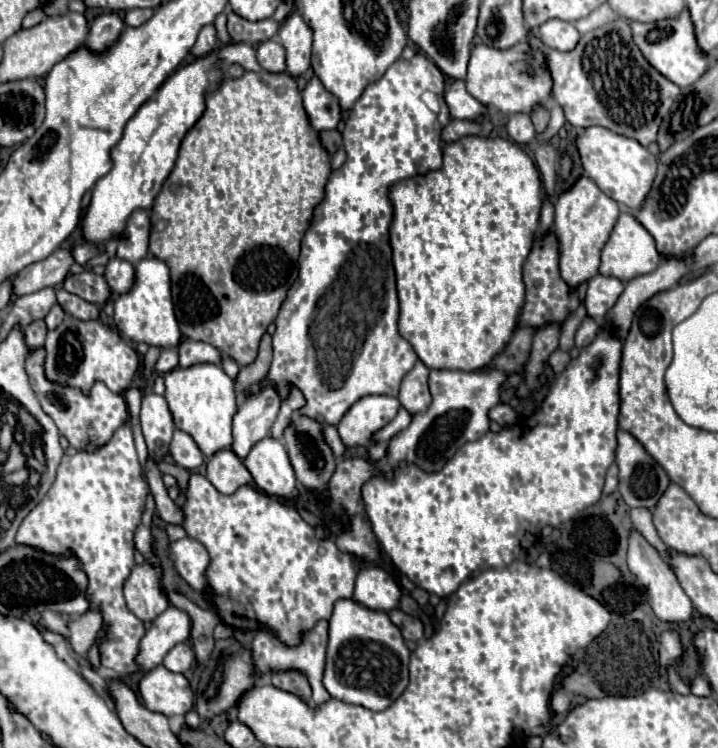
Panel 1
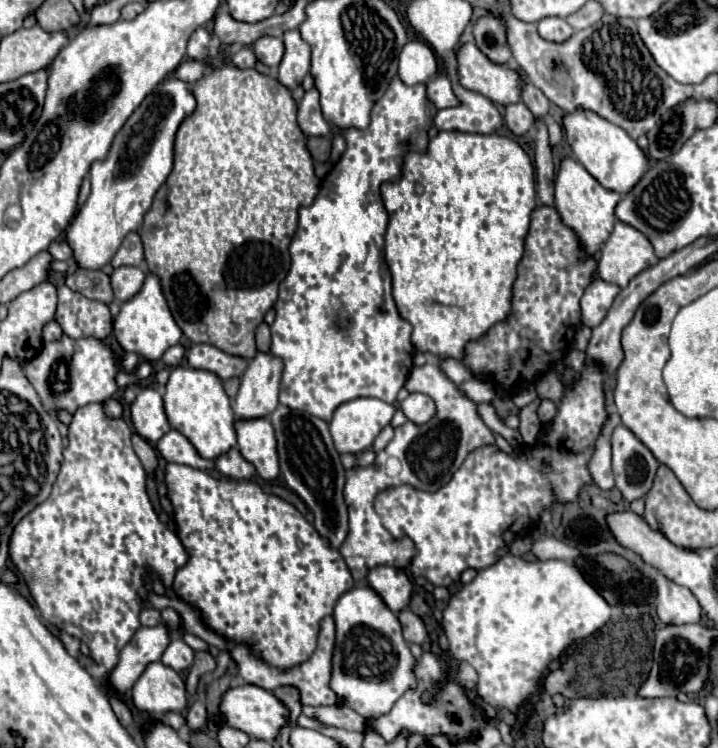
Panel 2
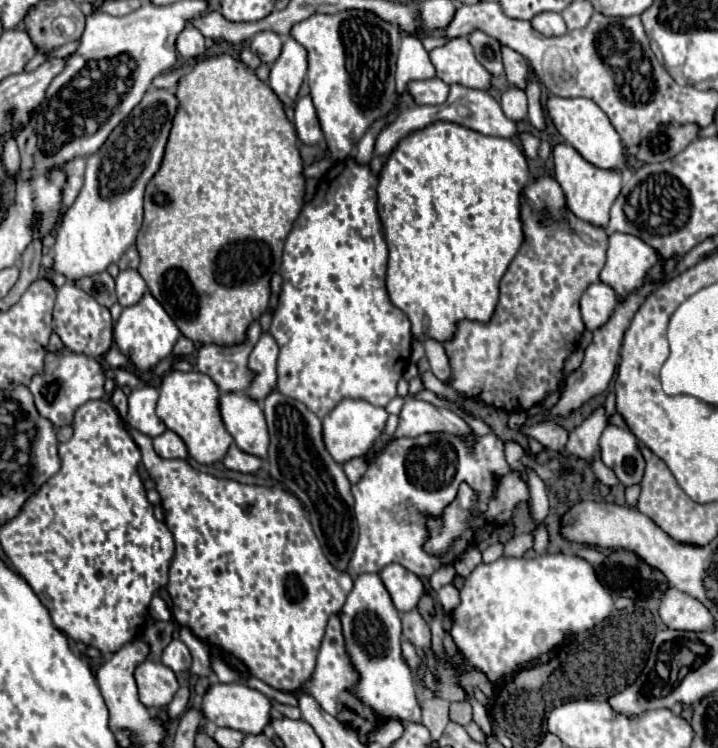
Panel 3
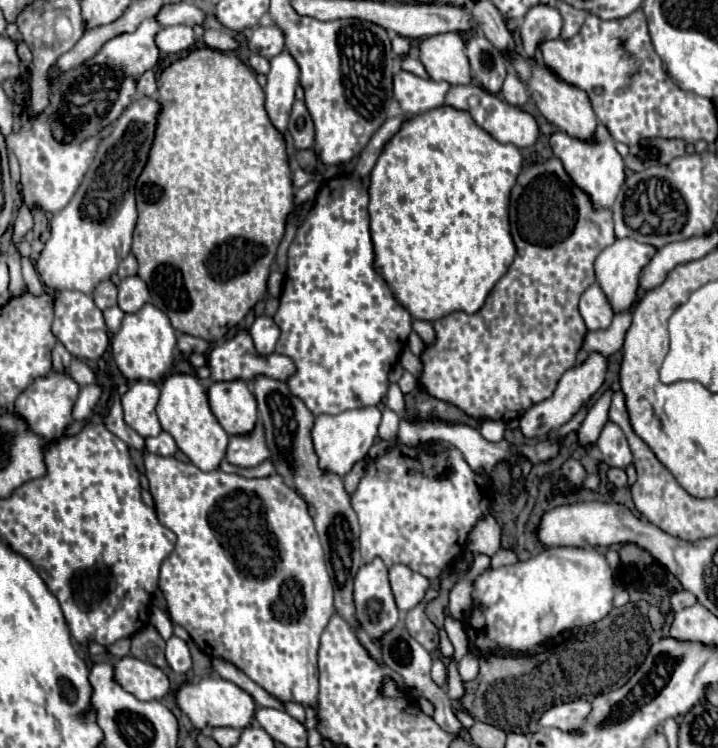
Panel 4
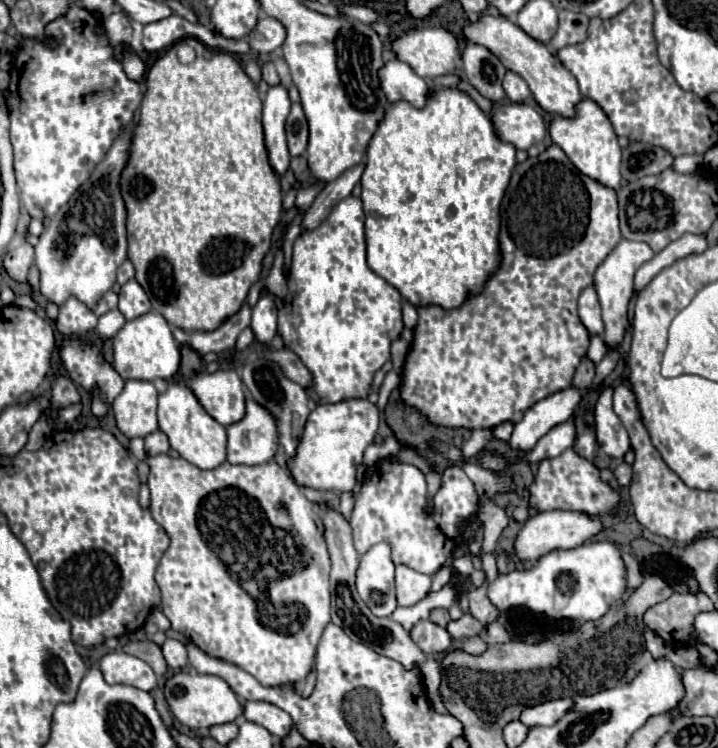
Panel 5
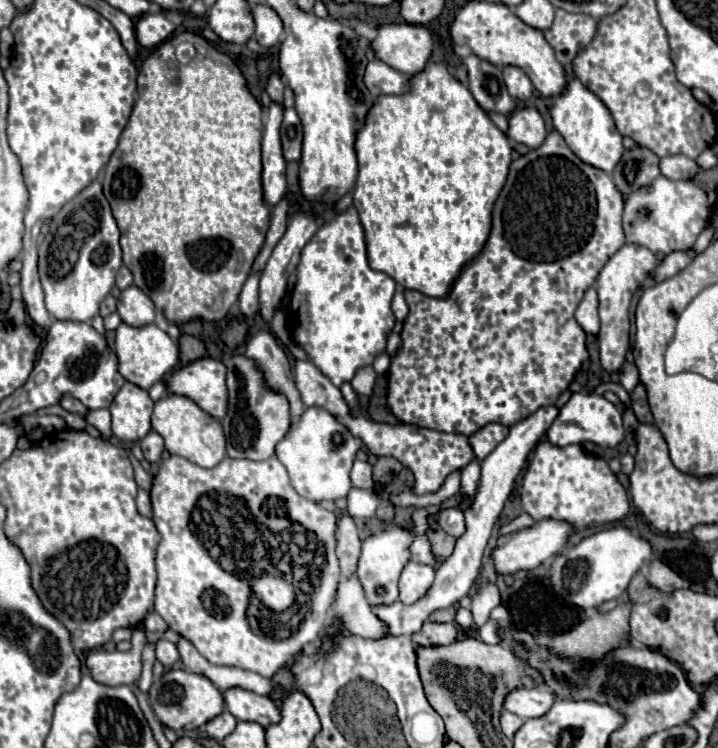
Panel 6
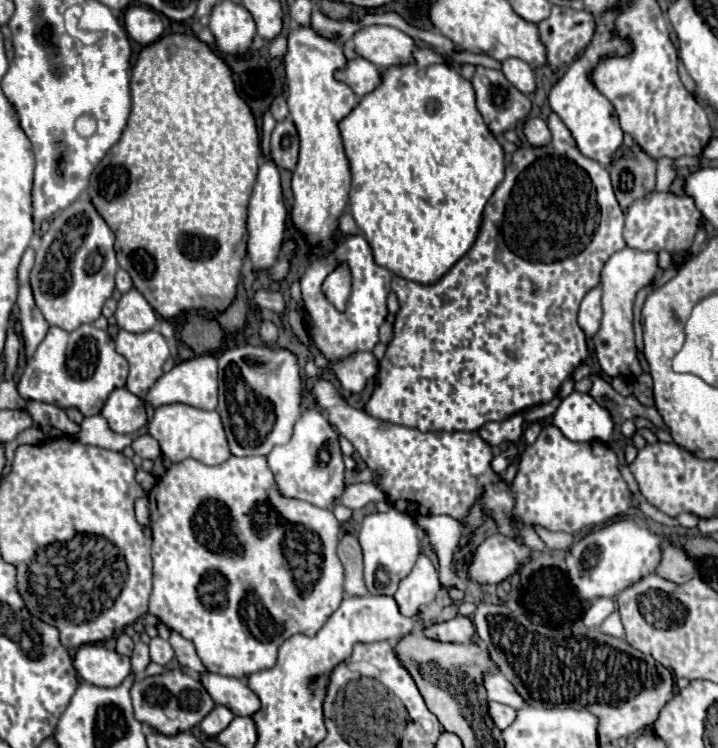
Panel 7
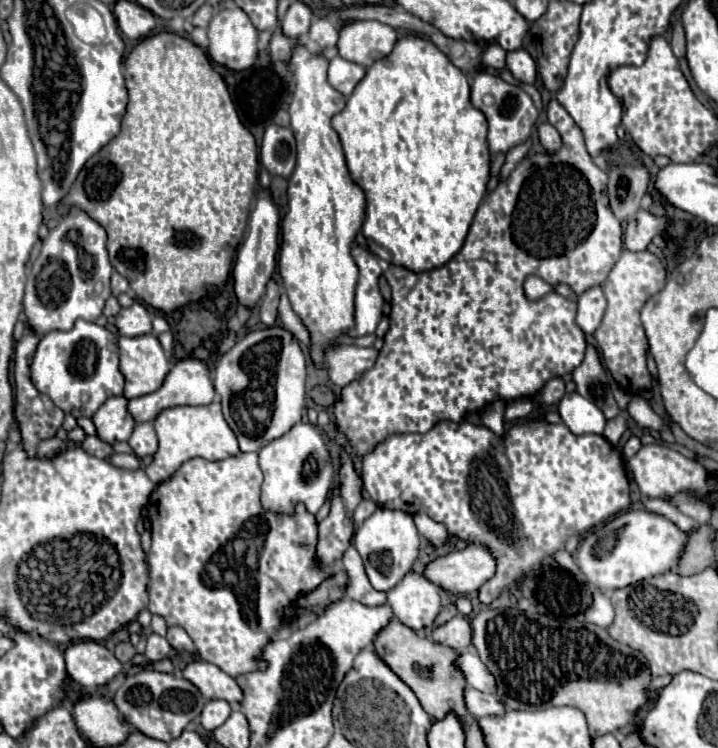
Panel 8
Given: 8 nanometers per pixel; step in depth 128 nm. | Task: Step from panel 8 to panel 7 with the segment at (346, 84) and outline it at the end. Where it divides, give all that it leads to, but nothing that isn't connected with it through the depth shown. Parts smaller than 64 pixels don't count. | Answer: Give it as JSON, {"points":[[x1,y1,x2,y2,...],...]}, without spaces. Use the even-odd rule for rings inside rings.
{"points":[[356,58,356,60,350,60,350,64,346,66,346,72,338,72,338,80,346,80,346,84,354,88,356,96,362,98,380,86,382,72,372,62,364,58]]}

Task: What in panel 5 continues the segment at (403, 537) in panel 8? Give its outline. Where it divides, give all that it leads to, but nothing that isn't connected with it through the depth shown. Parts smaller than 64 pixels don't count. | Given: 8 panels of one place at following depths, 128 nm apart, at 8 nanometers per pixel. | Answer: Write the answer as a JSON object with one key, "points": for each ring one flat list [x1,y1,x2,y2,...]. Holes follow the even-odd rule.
{"points":[[386,544,372,546,370,552,360,558,356,572,356,590,374,616,392,616,396,610,394,564,390,560,390,548,386,548]]}

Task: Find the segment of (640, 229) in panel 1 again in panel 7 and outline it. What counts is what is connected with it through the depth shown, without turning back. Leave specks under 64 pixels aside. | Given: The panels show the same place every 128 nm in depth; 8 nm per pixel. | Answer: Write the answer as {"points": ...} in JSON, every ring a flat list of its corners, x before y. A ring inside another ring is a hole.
{"points":[[624,248,610,256,602,270,602,320,600,330,596,332,594,346,596,346,596,358,600,362,600,368,608,376,622,376,628,380,634,380,642,368,636,358,636,344,634,344,634,330,632,330,632,306,636,292,648,286,658,270,656,252,642,252,634,248]]}

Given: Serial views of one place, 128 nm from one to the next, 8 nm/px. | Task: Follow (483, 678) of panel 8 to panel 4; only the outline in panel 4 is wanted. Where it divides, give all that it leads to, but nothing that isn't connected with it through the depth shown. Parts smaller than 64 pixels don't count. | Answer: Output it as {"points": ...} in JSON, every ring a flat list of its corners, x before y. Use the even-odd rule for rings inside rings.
{"points":[[574,700,574,702,550,708,548,712,544,712,544,716,538,724,558,728,562,732,578,732,584,726,586,716,590,714,590,710,592,710,590,702]]}

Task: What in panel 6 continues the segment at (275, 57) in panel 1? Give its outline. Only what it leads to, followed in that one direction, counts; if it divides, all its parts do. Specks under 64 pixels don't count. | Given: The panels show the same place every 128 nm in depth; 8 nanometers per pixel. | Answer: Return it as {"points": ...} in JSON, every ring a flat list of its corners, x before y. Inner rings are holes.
{"points":[[252,6,252,16,256,24,254,40,264,48,276,46,282,36,282,20,278,18,278,14,266,6]]}

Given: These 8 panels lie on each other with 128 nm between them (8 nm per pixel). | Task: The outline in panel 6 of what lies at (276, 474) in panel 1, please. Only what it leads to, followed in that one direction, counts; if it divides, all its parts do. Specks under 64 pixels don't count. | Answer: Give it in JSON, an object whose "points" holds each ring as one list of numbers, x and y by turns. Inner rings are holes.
{"points":[[202,358,182,366,170,376,168,392,188,396,204,412,222,420,228,412,226,366,212,358]]}

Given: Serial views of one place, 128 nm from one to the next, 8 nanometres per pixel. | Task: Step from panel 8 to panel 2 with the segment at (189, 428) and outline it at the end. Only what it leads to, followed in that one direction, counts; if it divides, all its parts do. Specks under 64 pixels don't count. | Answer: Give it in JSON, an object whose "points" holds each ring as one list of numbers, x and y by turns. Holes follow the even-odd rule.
{"points":[[186,366,172,368,166,384,164,408,172,428,182,432,202,458,214,460,236,446,236,428,234,428,236,418,230,406,230,398,224,392,224,384,214,372]]}

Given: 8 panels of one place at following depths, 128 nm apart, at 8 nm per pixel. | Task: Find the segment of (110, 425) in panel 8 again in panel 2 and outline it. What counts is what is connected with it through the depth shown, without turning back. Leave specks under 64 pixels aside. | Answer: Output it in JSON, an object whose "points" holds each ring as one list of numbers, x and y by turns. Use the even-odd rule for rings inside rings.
{"points":[[142,388,130,408,134,428,146,442,156,444,166,432,170,432,170,422,164,412,164,400,154,388]]}

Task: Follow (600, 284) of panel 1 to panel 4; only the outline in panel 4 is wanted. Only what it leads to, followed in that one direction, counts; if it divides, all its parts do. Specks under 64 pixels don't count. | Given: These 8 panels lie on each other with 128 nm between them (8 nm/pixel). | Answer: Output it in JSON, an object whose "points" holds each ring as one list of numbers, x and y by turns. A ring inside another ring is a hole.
{"points":[[598,284,586,288,580,298,580,314,588,330,606,330,612,324,612,306]]}

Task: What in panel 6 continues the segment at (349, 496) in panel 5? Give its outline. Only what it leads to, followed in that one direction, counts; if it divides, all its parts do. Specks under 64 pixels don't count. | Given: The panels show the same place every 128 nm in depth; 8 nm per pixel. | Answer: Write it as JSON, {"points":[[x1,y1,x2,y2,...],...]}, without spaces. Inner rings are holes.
{"points":[[342,514,338,518,336,554,340,560,342,576,352,576,356,572,356,562,360,556,360,538,358,538,358,530,350,514]]}

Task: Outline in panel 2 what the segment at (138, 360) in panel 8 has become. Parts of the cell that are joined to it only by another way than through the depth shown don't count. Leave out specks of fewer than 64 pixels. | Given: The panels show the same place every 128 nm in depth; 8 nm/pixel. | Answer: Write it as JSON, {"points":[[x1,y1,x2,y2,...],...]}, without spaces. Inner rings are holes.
{"points":[[152,272,146,274,146,280,140,288,140,292,136,296,132,296,130,300,126,300,120,306,118,316,114,318,114,336,118,340,118,344,126,350,126,352,136,352,142,358,154,362,160,360,162,354,180,342,182,338,182,330,178,328,178,324,172,318,172,312,166,304,166,298,162,294,162,286,160,286,160,278]]}

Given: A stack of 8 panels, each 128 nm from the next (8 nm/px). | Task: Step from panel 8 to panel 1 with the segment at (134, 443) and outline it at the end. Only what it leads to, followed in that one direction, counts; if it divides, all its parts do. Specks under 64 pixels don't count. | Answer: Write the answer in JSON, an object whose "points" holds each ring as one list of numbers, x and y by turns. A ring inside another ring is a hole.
{"points":[[174,430,174,438,170,444,170,456,178,466,186,470,194,470,204,462,204,454,200,452,194,438,182,430]]}

